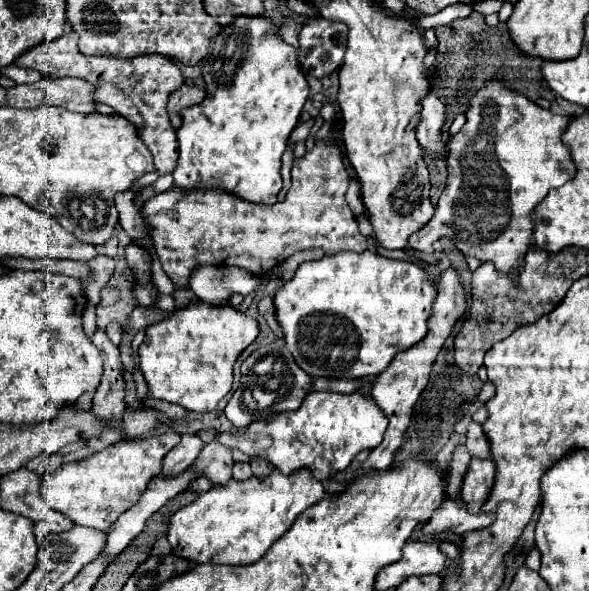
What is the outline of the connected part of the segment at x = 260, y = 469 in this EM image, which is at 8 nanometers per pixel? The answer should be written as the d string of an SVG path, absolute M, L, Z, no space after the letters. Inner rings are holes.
M252 457L252 459L250 459L250 467L252 467L252 471L254 471L256 477L264 477L264 475L270 475L270 471L272 471L274 465L272 465L268 459Z

